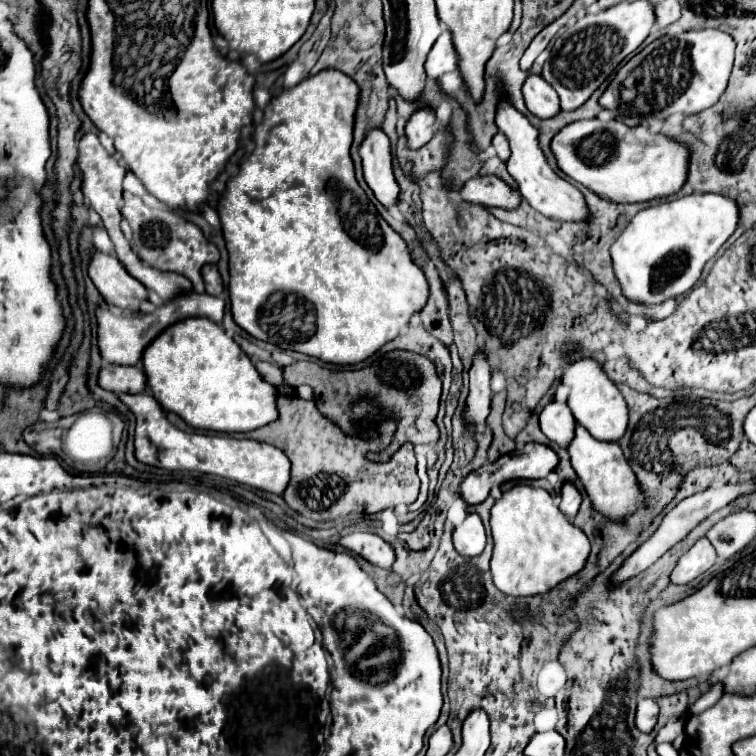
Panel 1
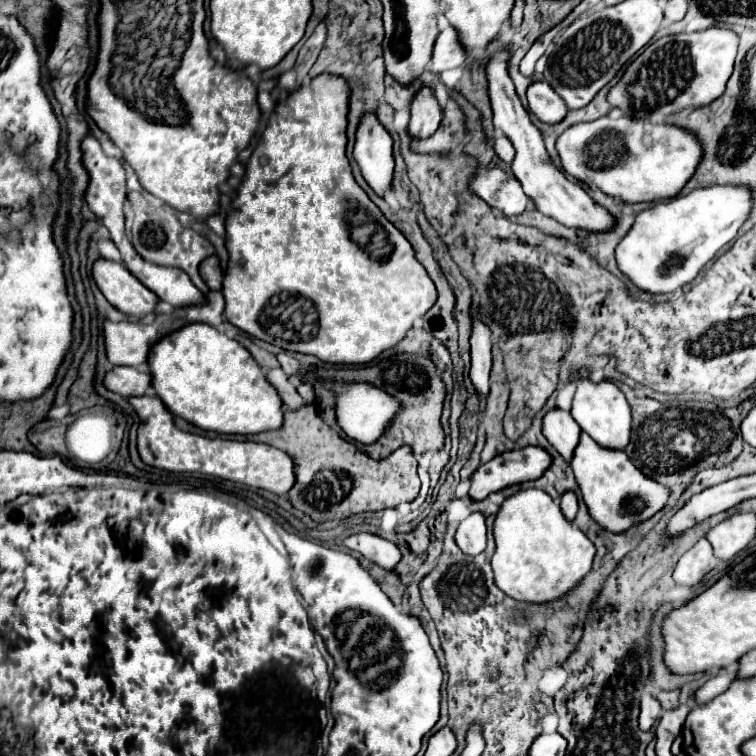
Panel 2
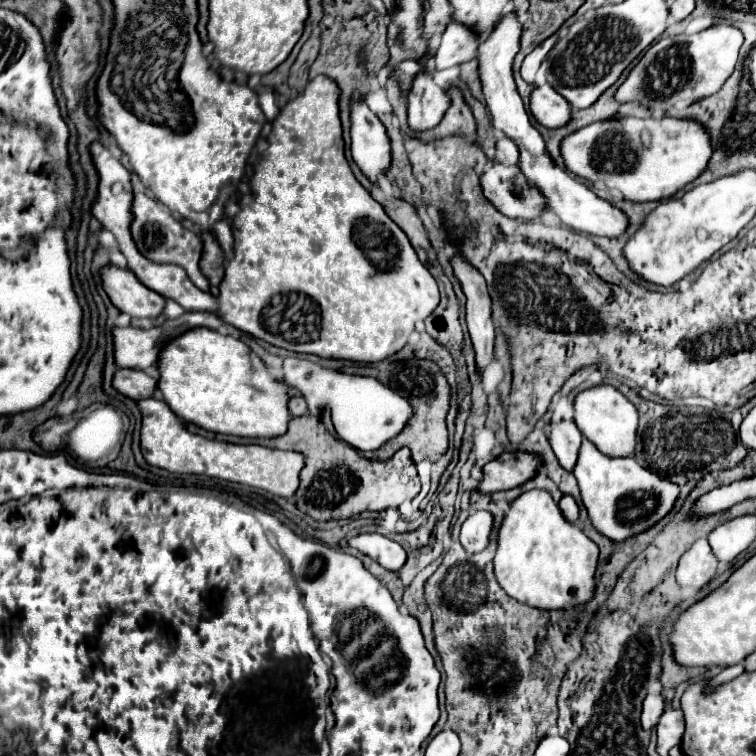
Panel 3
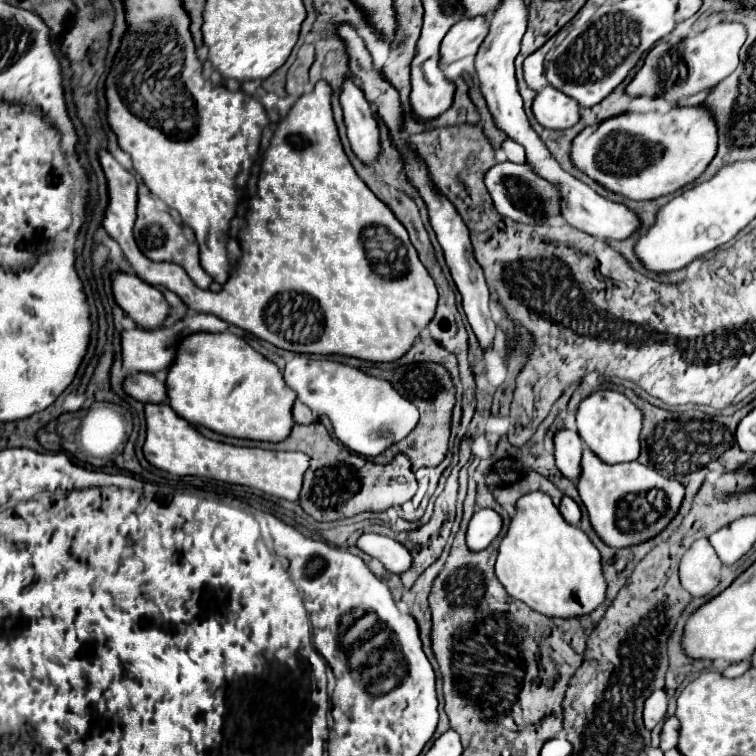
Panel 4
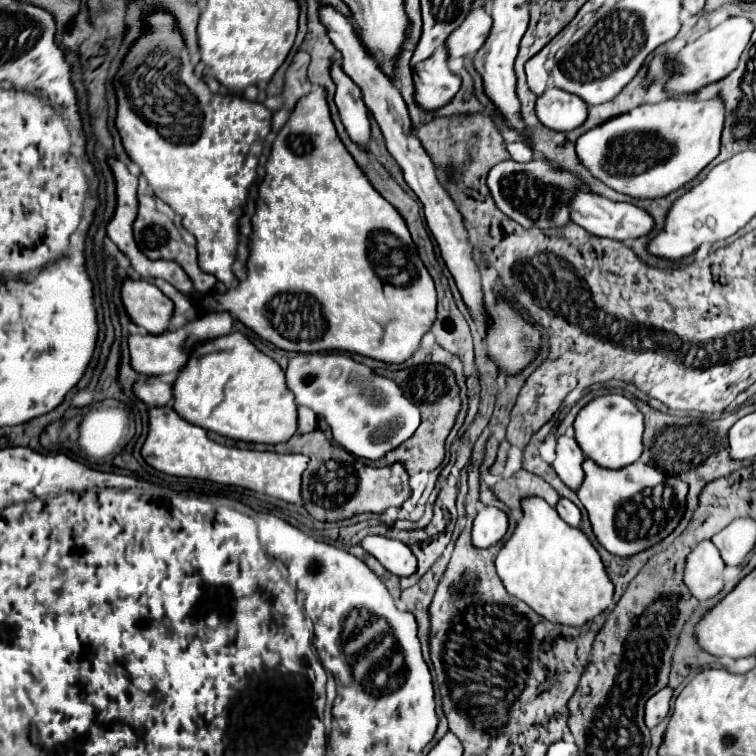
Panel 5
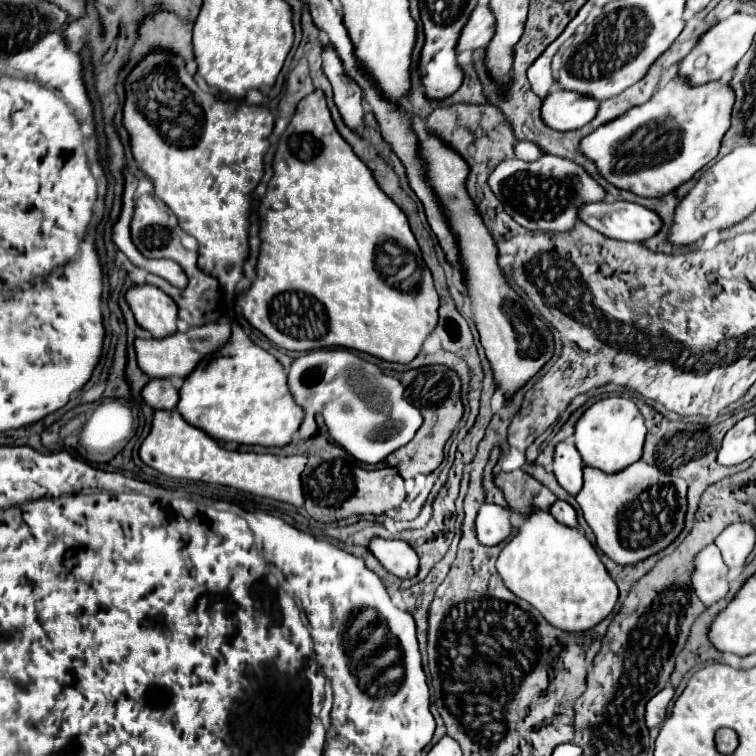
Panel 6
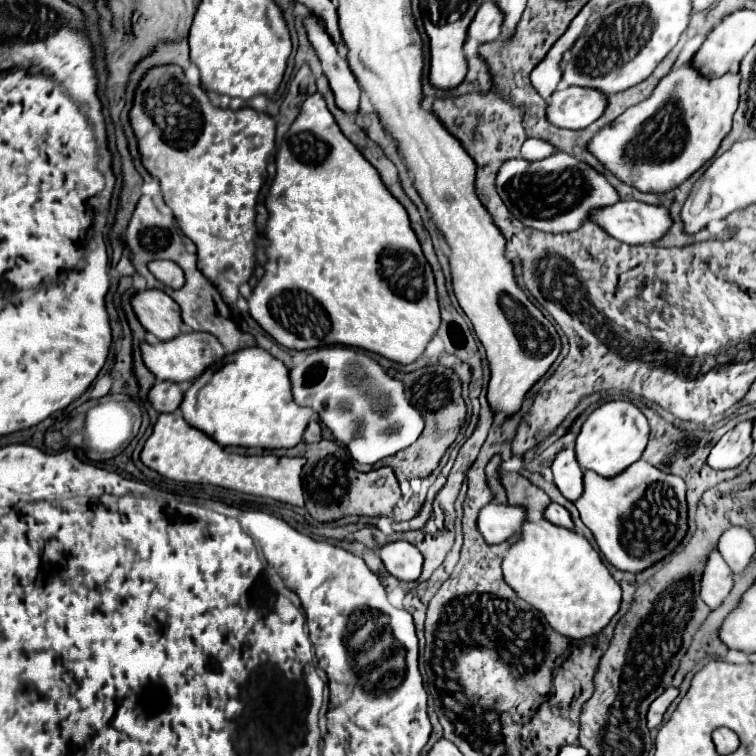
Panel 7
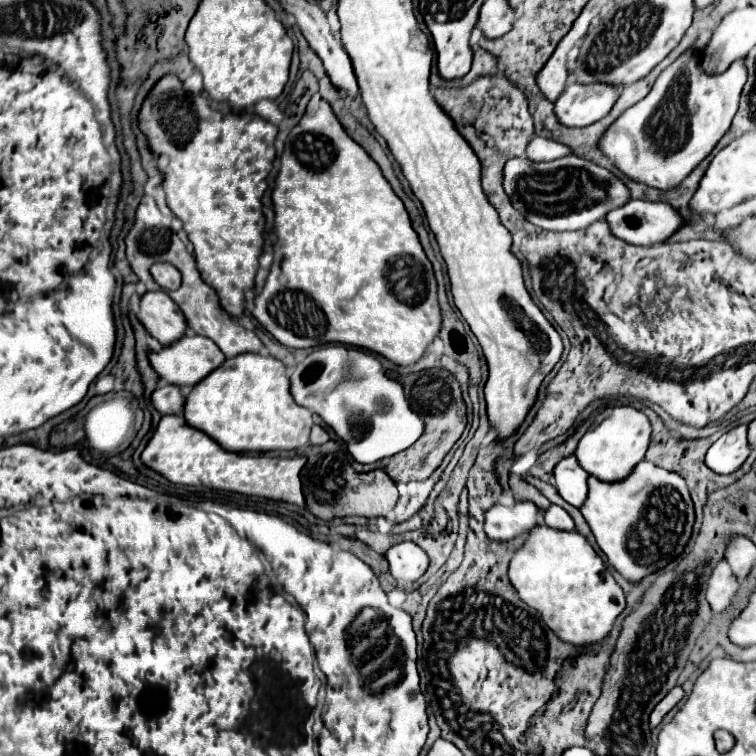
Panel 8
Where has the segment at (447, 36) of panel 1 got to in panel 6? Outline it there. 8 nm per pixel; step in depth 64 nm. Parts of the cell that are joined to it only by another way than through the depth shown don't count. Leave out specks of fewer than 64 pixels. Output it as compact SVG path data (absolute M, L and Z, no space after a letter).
M478 6L472 12L468 24L464 26L456 48L458 48L458 52L462 52L466 48L472 48L472 50L482 48L492 40L494 32L496 32L496 18L492 16L490 6Z

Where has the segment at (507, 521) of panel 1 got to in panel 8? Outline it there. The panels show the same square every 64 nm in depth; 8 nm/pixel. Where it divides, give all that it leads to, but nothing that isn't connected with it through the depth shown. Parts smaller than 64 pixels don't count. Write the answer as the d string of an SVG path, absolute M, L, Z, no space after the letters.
M546 524L536 526L512 558L508 576L520 598L542 614L546 626L562 642L572 646L588 646L604 640L626 608L622 588L588 540L578 532L562 532Z

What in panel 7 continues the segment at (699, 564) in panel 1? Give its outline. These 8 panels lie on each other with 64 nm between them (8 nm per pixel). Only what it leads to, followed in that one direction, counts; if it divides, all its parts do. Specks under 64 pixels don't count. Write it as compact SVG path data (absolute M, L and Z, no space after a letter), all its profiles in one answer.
M712 552L702 576L702 588L700 588L702 600L714 610L726 600L732 586L734 586L732 570L728 568L728 564L724 564L720 552Z

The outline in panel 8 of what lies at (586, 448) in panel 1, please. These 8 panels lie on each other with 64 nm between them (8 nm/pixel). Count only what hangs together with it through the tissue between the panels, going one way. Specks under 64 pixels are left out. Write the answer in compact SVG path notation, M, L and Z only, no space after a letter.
M640 462L634 472L616 484L606 484L602 480L596 480L594 476L590 476L588 480L590 492L588 498L584 502L584 506L580 508L580 512L584 514L586 522L590 524L592 534L596 536L596 542L600 546L600 550L606 554L610 566L616 568L618 574L622 574L628 582L640 582L644 576L654 574L662 568L666 568L672 560L676 560L676 556L680 556L692 536L692 526L694 526L694 502L688 490L686 480L676 474L676 472L668 472L652 462Z

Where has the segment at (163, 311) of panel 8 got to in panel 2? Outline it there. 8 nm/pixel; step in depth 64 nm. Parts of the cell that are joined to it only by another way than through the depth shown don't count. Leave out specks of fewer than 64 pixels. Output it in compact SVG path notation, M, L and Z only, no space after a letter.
M100 258L92 268L94 280L106 300L126 316L144 318L156 312L158 296L132 276L120 262Z

